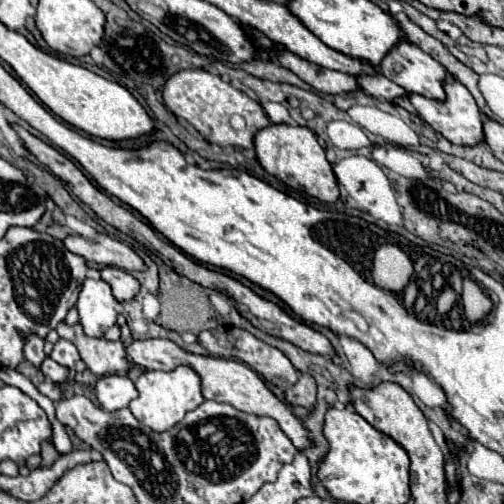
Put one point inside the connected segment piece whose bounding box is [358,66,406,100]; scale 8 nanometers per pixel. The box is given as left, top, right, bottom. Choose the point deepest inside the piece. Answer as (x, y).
(378, 86)

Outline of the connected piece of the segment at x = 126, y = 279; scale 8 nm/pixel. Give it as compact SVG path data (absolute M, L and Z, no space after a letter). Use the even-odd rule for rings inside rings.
M102 268L102 280L112 286L112 294L118 302L128 302L140 292L140 282L126 270L120 268Z

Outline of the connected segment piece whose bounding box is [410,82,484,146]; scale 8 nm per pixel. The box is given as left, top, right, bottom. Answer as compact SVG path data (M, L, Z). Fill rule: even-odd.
M446 82L444 90L446 90L446 102L432 102L428 98L420 98L418 94L410 94L410 104L418 110L424 122L428 122L436 132L440 132L452 144L460 144L460 146L482 144L484 142L484 128L482 128L484 118L472 94L460 82Z

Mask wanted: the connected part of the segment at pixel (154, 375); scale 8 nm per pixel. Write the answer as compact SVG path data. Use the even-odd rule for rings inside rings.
M176 366L170 372L158 372L158 370L146 370L136 380L136 390L140 392L138 398L130 402L132 414L146 424L148 428L156 432L170 430L174 424L178 424L190 410L198 408L204 402L202 396L202 380L190 366Z

